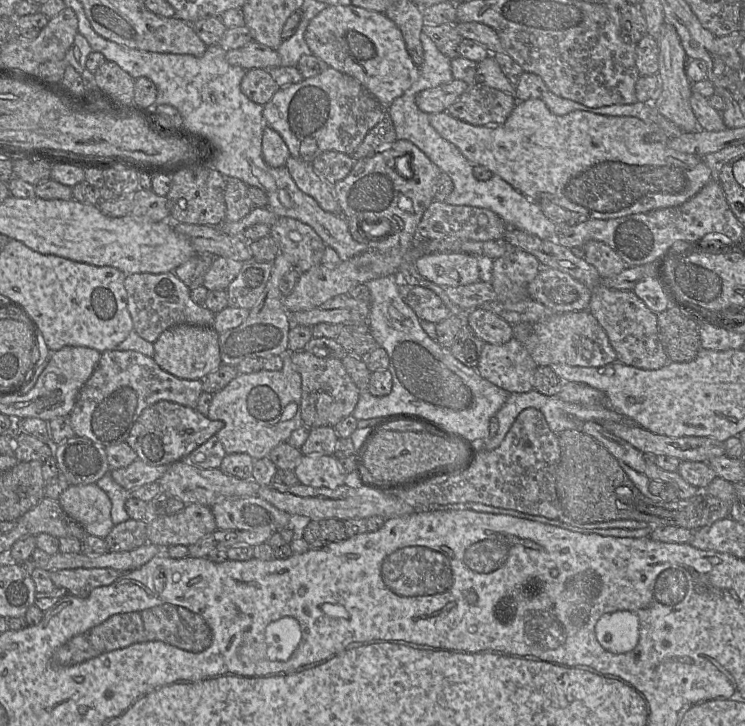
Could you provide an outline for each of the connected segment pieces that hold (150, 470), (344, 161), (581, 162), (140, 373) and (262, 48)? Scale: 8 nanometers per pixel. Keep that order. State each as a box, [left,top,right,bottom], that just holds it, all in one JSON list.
[[109,458,168,491],[311,151,355,186],[429,98,715,220],[69,350,203,447],[226,40,281,70]]

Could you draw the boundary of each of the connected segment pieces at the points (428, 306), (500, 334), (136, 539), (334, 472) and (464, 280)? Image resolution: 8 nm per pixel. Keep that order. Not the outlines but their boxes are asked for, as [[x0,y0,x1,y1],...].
[[405,286,450,323],[468,308,513,345],[104,518,148,552],[294,454,357,488],[416,253,480,288]]

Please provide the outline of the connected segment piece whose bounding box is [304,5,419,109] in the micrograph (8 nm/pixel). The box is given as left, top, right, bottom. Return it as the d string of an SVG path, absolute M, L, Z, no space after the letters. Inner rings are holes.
M329 5L311 19L304 38L314 56L356 79L385 109L419 77L401 30L384 13L352 5Z

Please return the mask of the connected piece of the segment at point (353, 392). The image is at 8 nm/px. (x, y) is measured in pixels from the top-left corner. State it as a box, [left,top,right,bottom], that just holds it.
[291,350,360,428]

